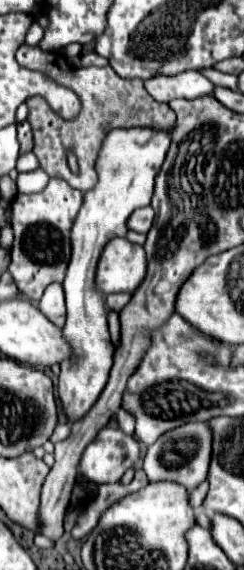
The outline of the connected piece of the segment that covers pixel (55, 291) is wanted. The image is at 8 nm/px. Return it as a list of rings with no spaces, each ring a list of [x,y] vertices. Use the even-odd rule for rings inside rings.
[[[54,282],[46,288],[38,308],[42,310],[42,314],[48,316],[50,322],[54,322],[56,326],[62,328],[62,324],[66,322],[66,306],[64,306],[64,290],[62,284]]]

